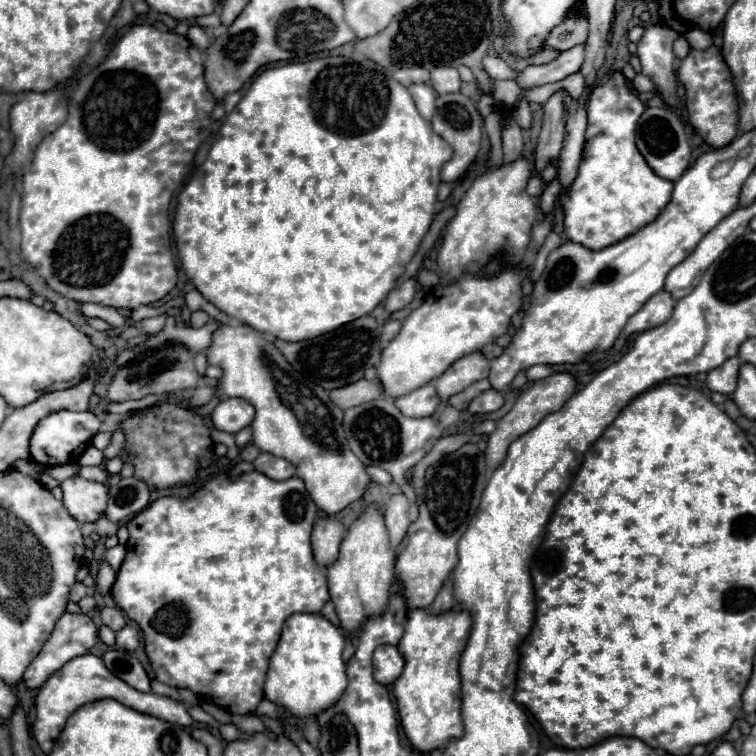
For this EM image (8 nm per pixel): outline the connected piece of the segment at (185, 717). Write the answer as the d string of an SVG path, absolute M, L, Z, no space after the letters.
M84 654L84 656L72 658L62 670L54 672L44 682L44 686L38 690L38 696L36 696L36 722L32 726L32 734L34 734L36 742L40 744L40 748L48 754L52 750L54 740L62 732L62 728L66 724L66 718L74 710L78 710L80 706L84 706L88 702L94 702L94 700L100 700L100 698L114 698L114 700L122 702L124 706L130 706L130 708L134 708L138 712L158 716L158 718L164 718L168 722L176 722L180 726L190 726L192 724L188 708L184 712L184 704L182 702L176 702L176 700L166 698L166 696L150 694L150 692L148 694L138 692L136 688L128 686L124 680L120 680L112 672L108 672L102 658L98 658L94 654Z

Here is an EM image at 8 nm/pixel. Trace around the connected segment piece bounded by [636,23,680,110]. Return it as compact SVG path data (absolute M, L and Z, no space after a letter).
M662 23L646 26L636 52L642 62L642 72L654 80L654 84L660 88L662 98L672 110L676 110L680 102L674 94L676 80L672 70L676 66L676 56L672 50L672 44L676 38L678 38L678 32Z

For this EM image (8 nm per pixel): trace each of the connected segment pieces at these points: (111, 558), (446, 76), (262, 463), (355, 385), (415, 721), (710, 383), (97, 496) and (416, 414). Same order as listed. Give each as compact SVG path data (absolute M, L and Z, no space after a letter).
M120 544L114 546L114 548L110 548L110 550L106 550L106 560L110 562L110 566L112 566L114 570L120 568L124 556L126 556L126 550L124 550L124 546L120 546Z
M440 66L432 70L430 84L438 94L450 94L450 92L460 92L460 76L458 70L452 66Z
M262 452L256 460L254 460L254 468L262 474L266 474L268 478L272 480L288 480L296 474L296 468L284 460L284 458L278 458L274 454L266 454Z
M358 380L342 388L330 390L328 396L336 406L340 406L340 410L348 410L348 406L360 406L360 402L370 402L372 398L380 398L382 386L378 382Z
M414 610L408 614L406 632L398 644L406 664L402 676L394 682L394 696L402 730L410 746L422 754L430 754L464 734L460 718L458 664L460 654L468 644L470 630L472 618L468 612L450 610L446 614L432 616L428 610Z
M736 356L728 358L728 362L724 362L722 366L708 372L706 386L712 392L732 394L736 390L736 384L738 384L738 372L740 372L740 360Z
M70 476L60 484L64 492L64 506L74 520L80 524L94 522L106 510L108 488L100 482L84 480L80 476Z
M426 384L410 394L406 394L404 398L396 398L394 404L398 406L398 410L404 414L404 416L410 416L410 418L430 418L438 404L440 404L440 398L438 398L438 392L432 384Z

